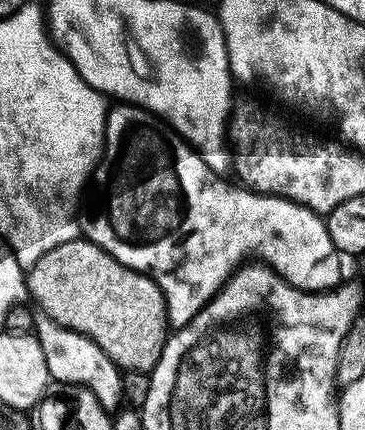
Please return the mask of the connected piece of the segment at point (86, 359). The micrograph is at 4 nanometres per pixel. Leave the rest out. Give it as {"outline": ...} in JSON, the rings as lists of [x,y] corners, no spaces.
{"outline":[[[43,315],[37,318],[36,336],[46,356],[51,382],[84,386],[88,391],[92,391],[92,395],[96,395],[96,399],[108,411],[117,410],[123,404],[122,373],[92,339],[72,329],[56,325]]]}

